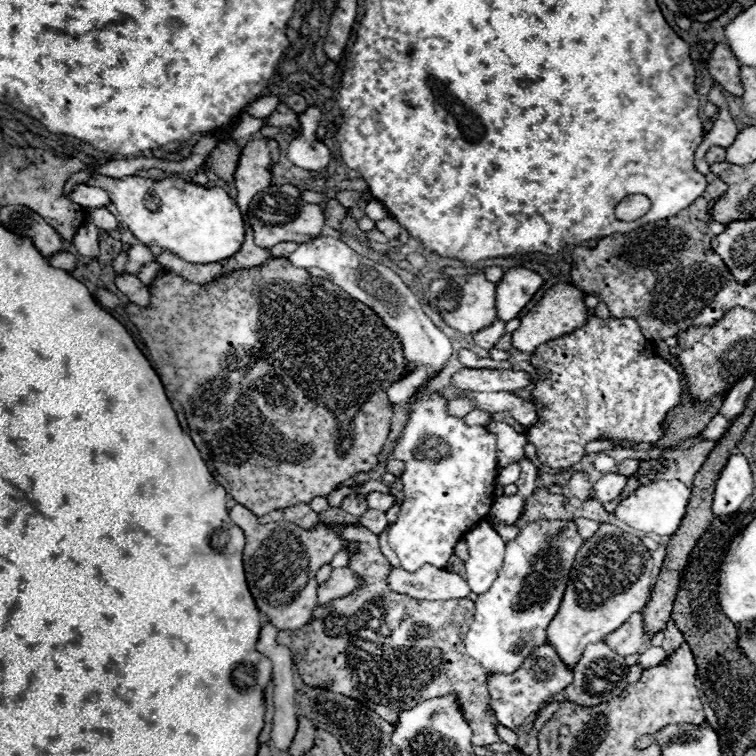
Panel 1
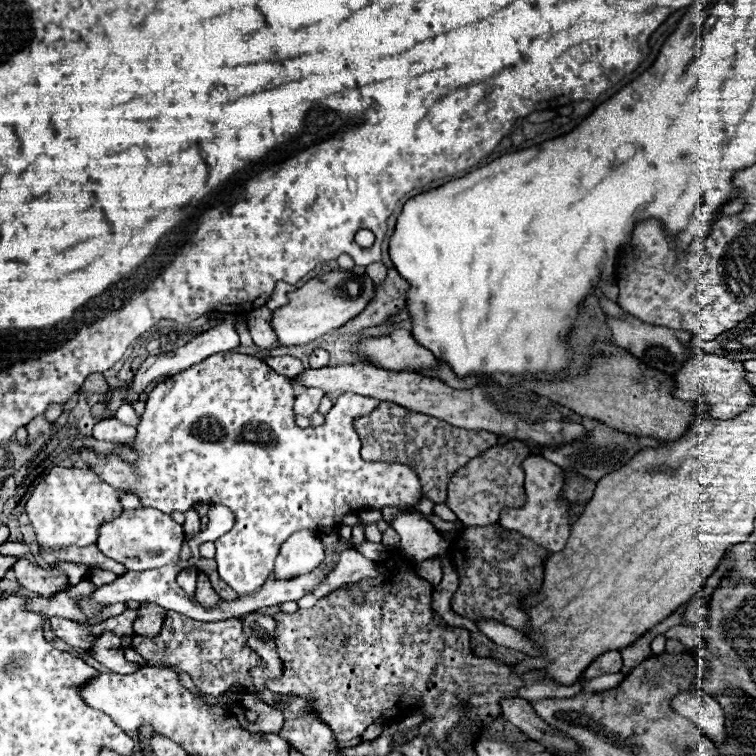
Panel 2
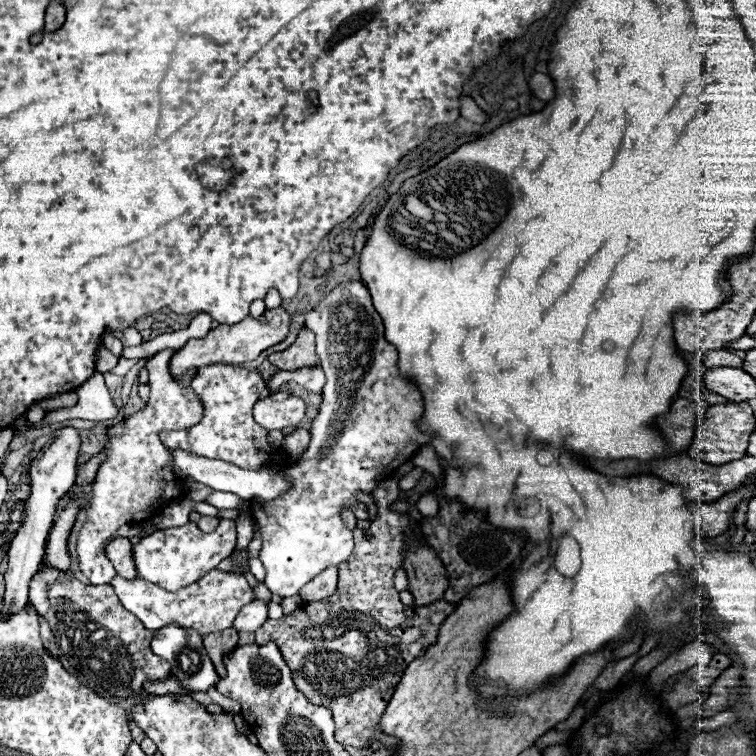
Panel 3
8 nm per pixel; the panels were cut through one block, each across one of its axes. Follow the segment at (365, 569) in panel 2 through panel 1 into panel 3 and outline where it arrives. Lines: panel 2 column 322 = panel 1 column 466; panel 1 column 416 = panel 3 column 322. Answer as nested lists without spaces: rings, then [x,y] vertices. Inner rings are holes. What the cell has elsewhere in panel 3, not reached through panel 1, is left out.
[[[332,566],[322,570],[318,576],[314,576],[302,590],[300,590],[300,598],[304,602],[316,602],[316,600],[324,600],[326,596],[332,596],[336,592],[338,584],[338,568]]]

